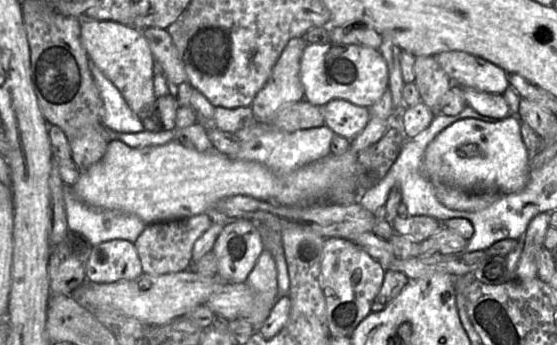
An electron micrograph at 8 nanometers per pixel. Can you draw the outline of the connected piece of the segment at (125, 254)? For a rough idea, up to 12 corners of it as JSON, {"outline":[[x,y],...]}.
{"outline":[[134,243],[94,245],[91,283],[134,280],[142,273]]}

